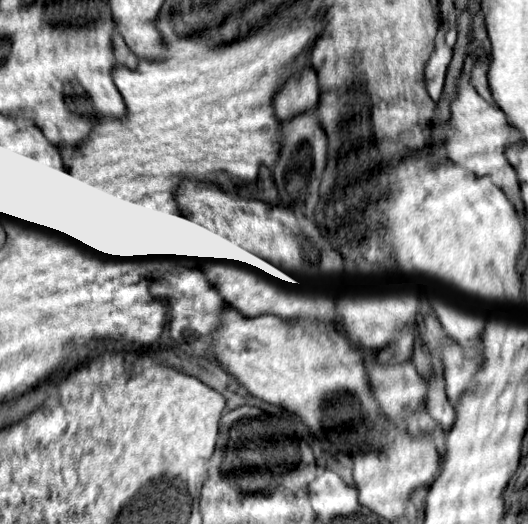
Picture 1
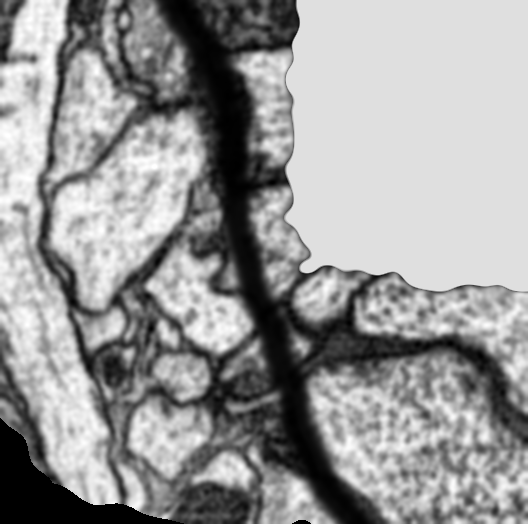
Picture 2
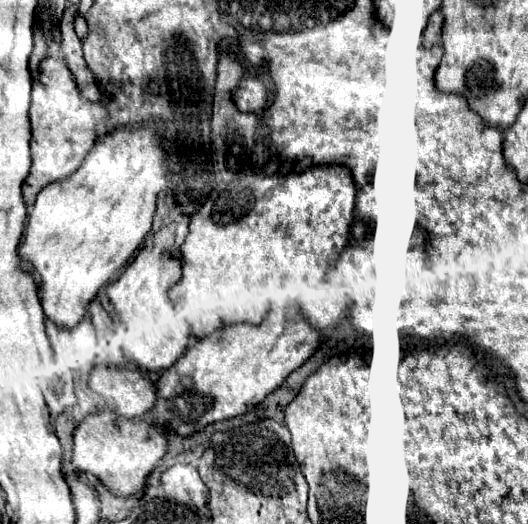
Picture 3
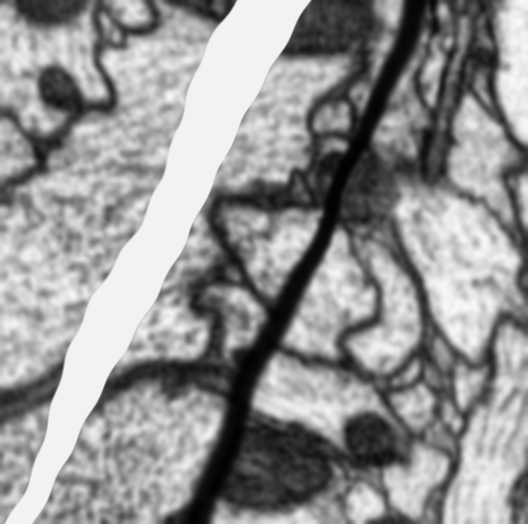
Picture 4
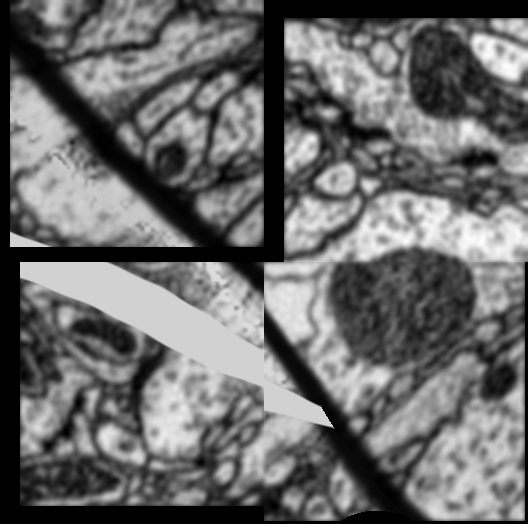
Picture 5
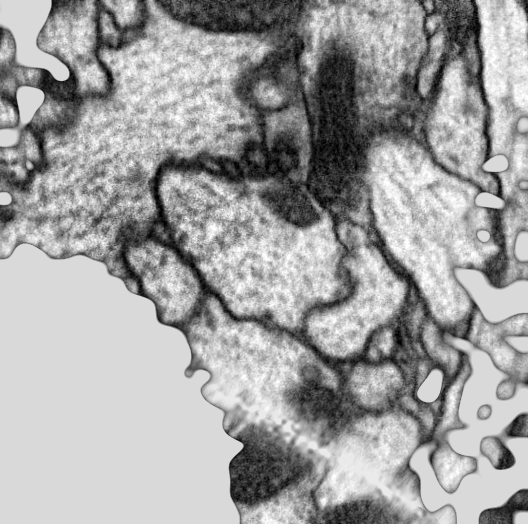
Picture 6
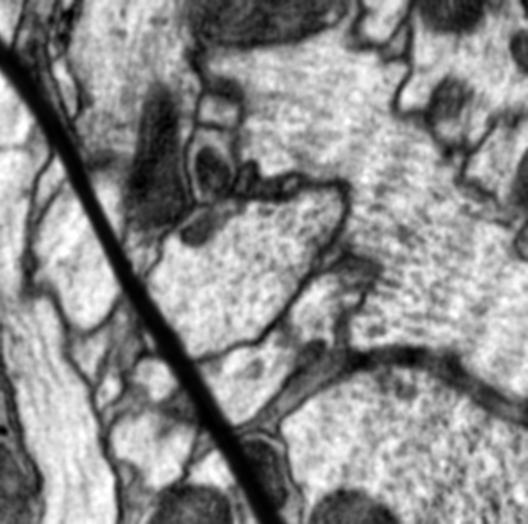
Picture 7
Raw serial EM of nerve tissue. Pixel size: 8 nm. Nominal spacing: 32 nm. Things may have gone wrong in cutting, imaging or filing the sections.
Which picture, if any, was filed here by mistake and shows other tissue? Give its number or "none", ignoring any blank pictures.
5

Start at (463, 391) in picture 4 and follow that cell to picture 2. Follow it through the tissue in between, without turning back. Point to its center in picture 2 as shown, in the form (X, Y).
(95, 333)

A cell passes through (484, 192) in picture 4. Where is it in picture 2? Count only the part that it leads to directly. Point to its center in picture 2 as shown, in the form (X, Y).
(91, 115)

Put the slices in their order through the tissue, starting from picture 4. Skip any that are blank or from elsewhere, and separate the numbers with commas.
4, 1, 7, 6, 3, 2

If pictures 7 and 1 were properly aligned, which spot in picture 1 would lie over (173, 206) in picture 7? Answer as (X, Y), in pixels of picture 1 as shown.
(333, 216)

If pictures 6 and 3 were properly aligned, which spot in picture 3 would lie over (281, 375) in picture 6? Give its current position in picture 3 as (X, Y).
(213, 383)

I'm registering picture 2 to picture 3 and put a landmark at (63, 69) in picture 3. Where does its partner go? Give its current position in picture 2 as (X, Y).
(99, 61)

